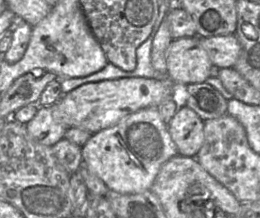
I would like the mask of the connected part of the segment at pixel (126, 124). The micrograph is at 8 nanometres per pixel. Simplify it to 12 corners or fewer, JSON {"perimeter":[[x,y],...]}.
{"perimeter":[[158,107],[92,134],[83,164],[109,190],[151,191],[178,154]]}

